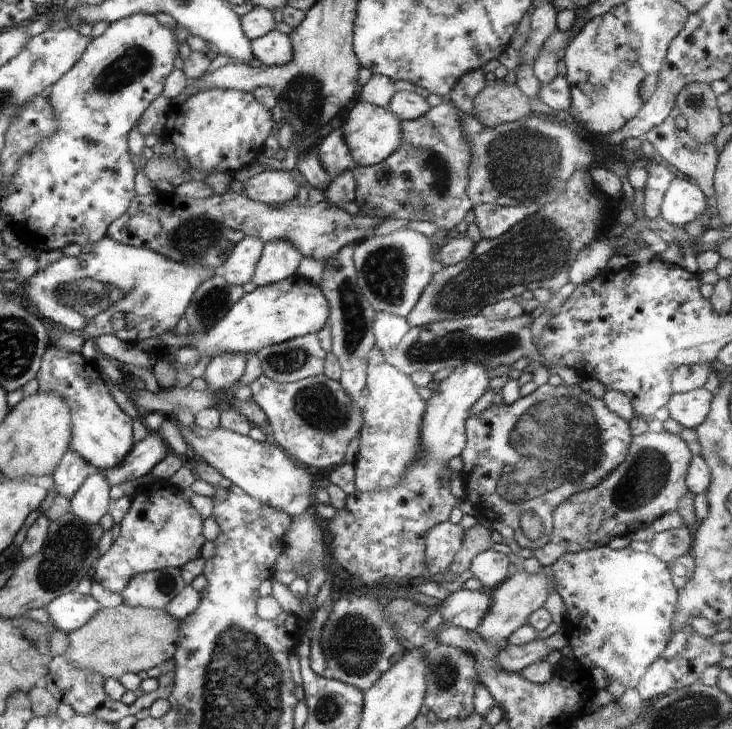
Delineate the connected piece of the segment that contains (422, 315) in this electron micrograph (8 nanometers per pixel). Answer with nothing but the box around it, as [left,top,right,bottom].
[405,171,606,327]

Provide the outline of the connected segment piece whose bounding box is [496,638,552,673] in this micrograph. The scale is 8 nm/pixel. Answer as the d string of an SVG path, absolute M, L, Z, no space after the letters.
M536 639L525 645L508 644L496 655L496 662L505 671L519 673L532 663L542 661L542 658L552 650L542 639Z

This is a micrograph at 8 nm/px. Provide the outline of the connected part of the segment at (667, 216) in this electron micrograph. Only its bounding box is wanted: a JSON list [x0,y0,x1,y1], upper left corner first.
[661,178,707,227]

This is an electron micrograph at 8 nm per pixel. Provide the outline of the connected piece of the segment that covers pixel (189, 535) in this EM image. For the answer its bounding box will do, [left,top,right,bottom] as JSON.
[90,481,206,593]

